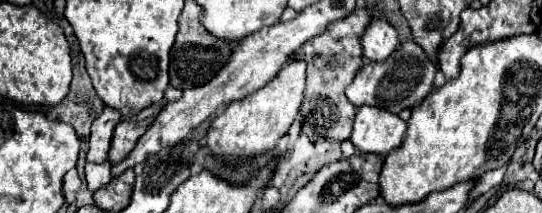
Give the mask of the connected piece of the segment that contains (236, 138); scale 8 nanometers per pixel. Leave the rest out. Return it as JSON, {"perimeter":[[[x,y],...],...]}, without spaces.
{"perimeter":[[[295,56],[289,58],[289,62],[269,84],[253,92],[253,96],[245,96],[245,100],[235,100],[229,104],[229,108],[215,116],[207,132],[207,146],[213,150],[213,154],[223,156],[227,162],[235,162],[239,158],[251,158],[255,154],[273,150],[277,140],[287,134],[303,104],[305,66],[307,64],[303,60],[297,60]]]}

